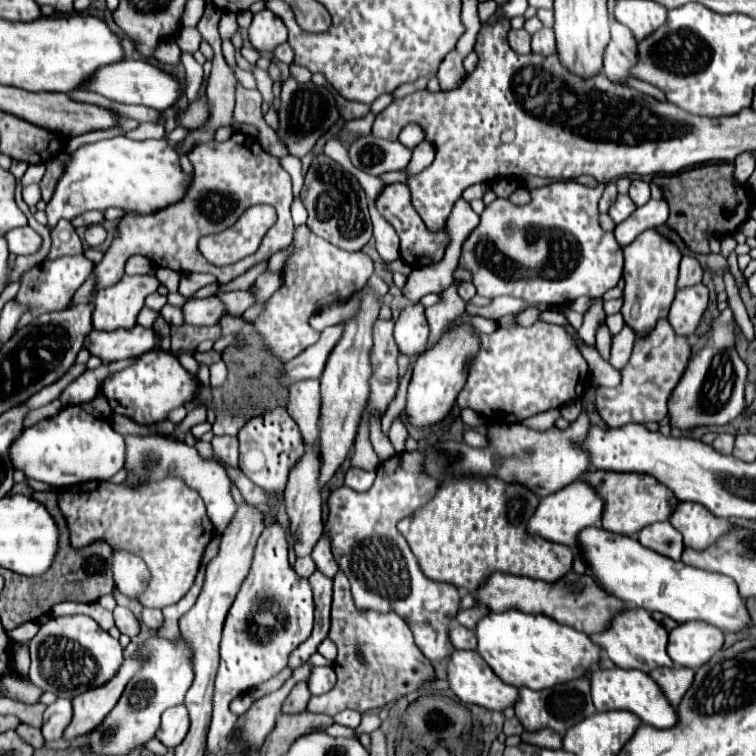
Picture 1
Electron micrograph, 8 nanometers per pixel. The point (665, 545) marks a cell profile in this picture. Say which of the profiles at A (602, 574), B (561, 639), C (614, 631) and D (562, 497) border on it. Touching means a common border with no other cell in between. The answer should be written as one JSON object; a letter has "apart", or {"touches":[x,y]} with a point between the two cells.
{"A":{"touches":[656,552]},"B":"apart","C":"apart","D":"apart"}

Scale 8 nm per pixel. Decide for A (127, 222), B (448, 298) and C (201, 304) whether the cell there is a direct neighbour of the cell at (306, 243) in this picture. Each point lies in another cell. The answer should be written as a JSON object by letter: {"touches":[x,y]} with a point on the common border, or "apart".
{"A":{"touches":[292,235]},"B":"apart","C":"apart"}

